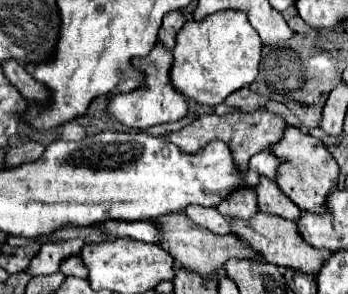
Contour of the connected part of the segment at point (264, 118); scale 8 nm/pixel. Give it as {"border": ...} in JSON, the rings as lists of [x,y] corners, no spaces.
{"border":[[[257,109],[253,113],[243,113],[243,111],[235,111],[235,113],[229,113],[229,115],[201,115],[197,117],[191,125],[183,127],[181,131],[175,131],[171,133],[167,139],[171,139],[179,149],[187,151],[187,153],[197,153],[199,149],[203,149],[203,145],[207,145],[209,141],[215,141],[215,139],[221,139],[225,141],[231,151],[233,151],[233,159],[235,163],[239,163],[239,167],[247,167],[247,161],[249,157],[253,157],[255,153],[259,151],[265,151],[269,149],[273,143],[281,141],[283,137],[283,131],[285,131],[287,123],[283,117],[267,111],[267,109]]]}

